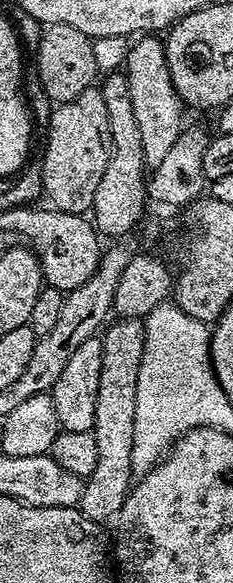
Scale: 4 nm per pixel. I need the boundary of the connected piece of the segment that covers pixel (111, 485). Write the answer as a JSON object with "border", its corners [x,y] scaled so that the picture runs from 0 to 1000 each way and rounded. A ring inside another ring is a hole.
{"border":[[[506,547],[494,552],[433,573],[438,635],[412,684],[412,726],[395,738],[429,787],[412,787],[395,815],[365,820],[369,834],[330,868],[361,885],[425,897],[485,895],[502,889],[584,818],[567,808],[567,739],[584,732],[584,650],[618,609],[627,568],[592,547]]]}

